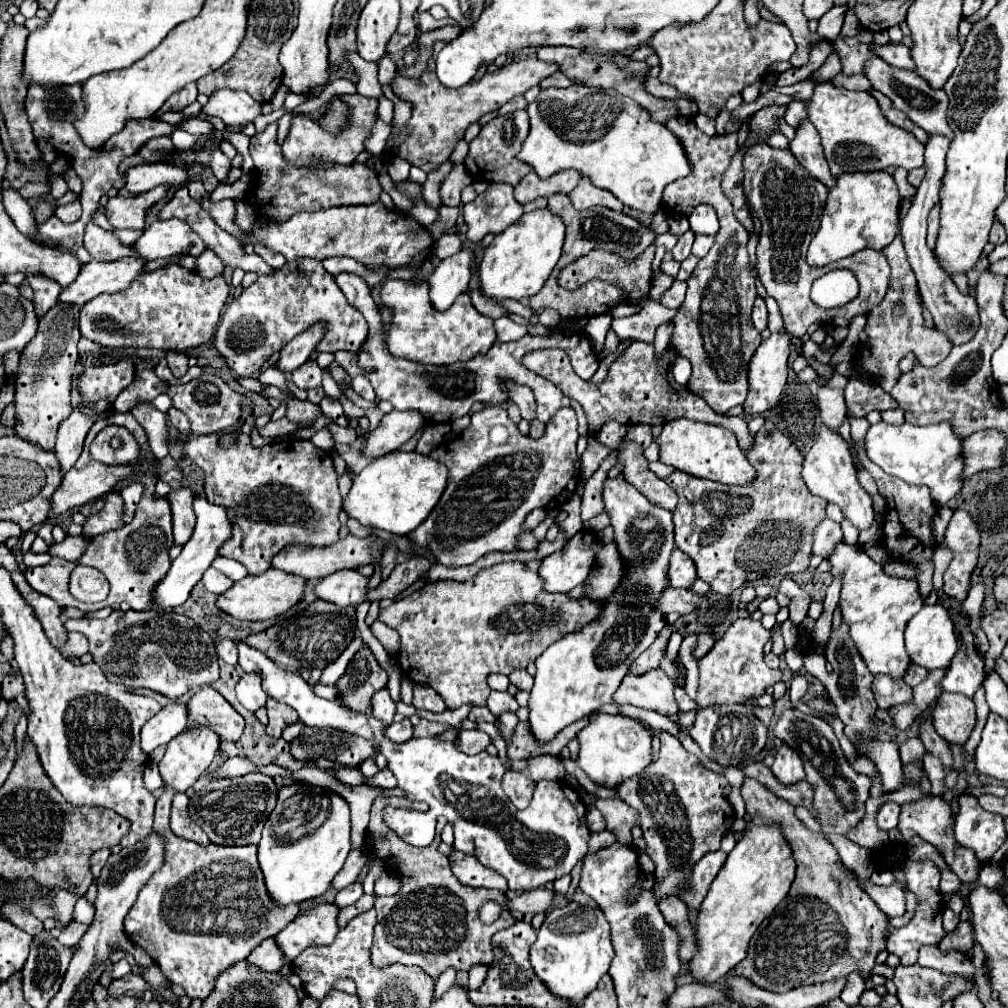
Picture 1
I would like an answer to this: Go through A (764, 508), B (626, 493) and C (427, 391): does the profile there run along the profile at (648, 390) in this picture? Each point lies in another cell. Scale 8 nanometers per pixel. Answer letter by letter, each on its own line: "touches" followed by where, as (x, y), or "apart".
A: touches (750, 443)
B: apart
C: touches (554, 383)

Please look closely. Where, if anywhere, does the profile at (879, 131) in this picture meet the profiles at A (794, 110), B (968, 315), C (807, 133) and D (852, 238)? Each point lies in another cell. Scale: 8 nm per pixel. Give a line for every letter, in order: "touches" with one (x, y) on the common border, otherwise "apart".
A: touches (806, 110)
B: touches (923, 155)
C: touches (822, 147)
D: touches (865, 172)

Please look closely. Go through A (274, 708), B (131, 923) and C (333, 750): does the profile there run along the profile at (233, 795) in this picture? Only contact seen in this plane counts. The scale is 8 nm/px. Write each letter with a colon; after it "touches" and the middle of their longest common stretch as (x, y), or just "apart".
A: apart
B: touches (232, 845)
C: apart

